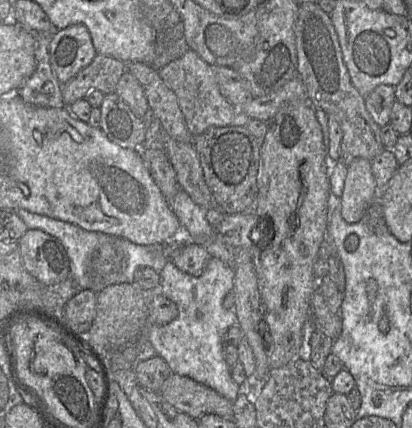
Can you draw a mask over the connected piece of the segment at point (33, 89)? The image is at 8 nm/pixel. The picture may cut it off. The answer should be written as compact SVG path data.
M33 32L35 37L35 60L36 69L34 73L16 90L16 94L27 104L42 107L42 108L63 108L66 107L62 95L61 84L55 77L50 64L49 64L49 52L48 52L48 38L45 35Z

